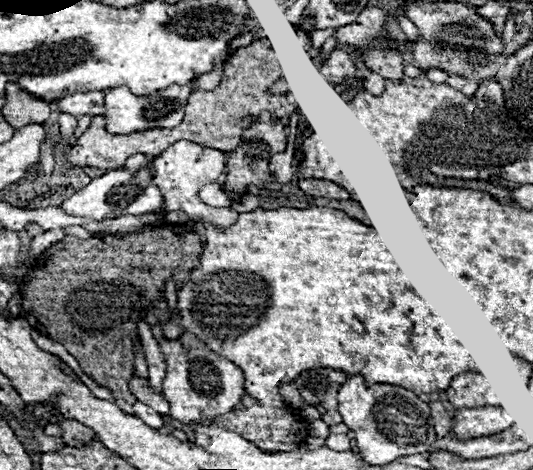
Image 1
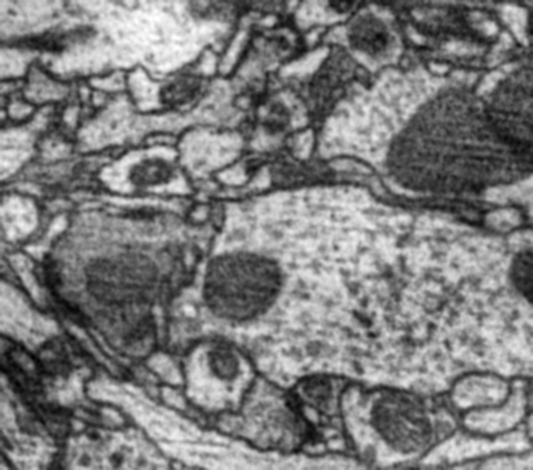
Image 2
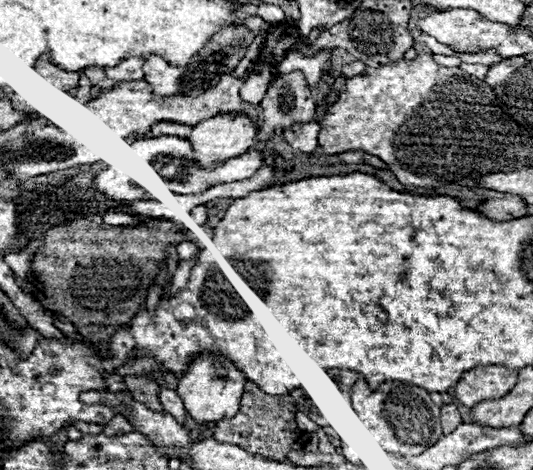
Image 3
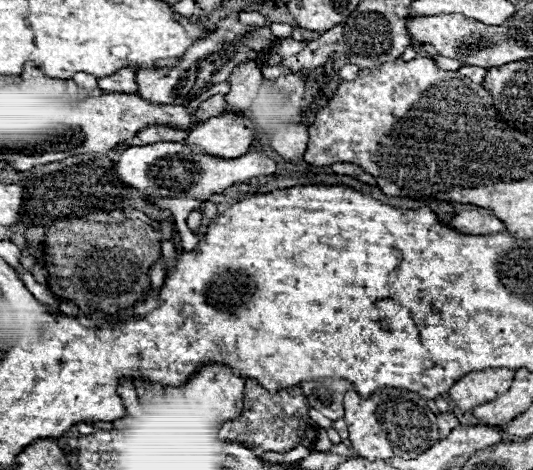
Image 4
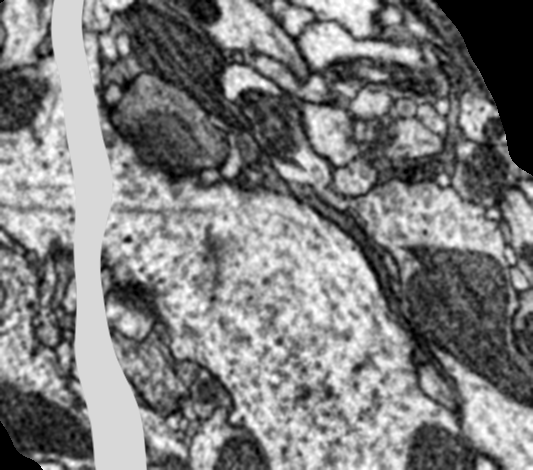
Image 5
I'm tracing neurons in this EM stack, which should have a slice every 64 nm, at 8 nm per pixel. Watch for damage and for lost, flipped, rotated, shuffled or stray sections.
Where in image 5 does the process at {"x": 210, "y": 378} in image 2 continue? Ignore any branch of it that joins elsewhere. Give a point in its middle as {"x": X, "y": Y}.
{"x": 130, "y": 318}

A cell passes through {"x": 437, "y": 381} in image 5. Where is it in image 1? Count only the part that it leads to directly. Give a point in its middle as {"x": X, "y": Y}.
{"x": 531, "y": 197}

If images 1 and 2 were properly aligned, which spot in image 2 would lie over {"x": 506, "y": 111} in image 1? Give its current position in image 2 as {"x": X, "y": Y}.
{"x": 486, "y": 131}

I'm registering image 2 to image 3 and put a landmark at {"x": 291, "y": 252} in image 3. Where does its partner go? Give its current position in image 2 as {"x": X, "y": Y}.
{"x": 284, "y": 258}

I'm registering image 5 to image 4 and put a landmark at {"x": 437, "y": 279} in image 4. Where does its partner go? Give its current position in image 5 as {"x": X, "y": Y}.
{"x": 372, "y": 402}

